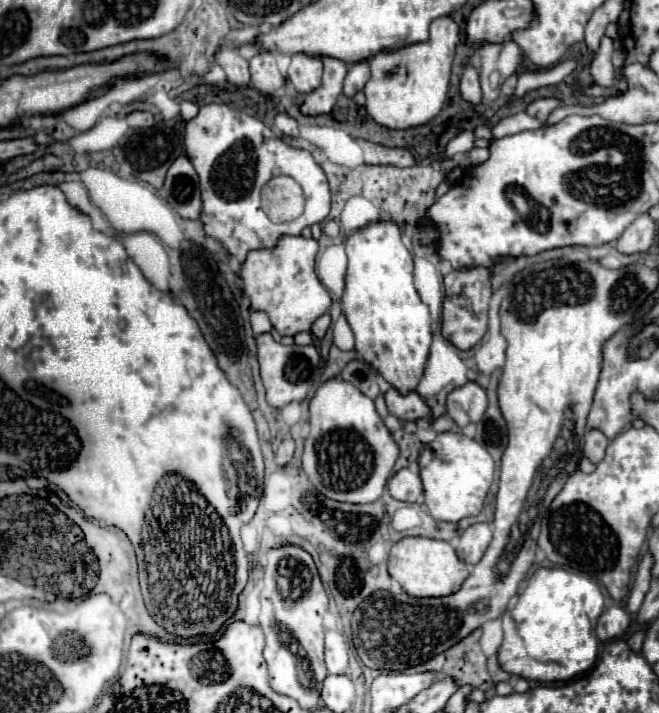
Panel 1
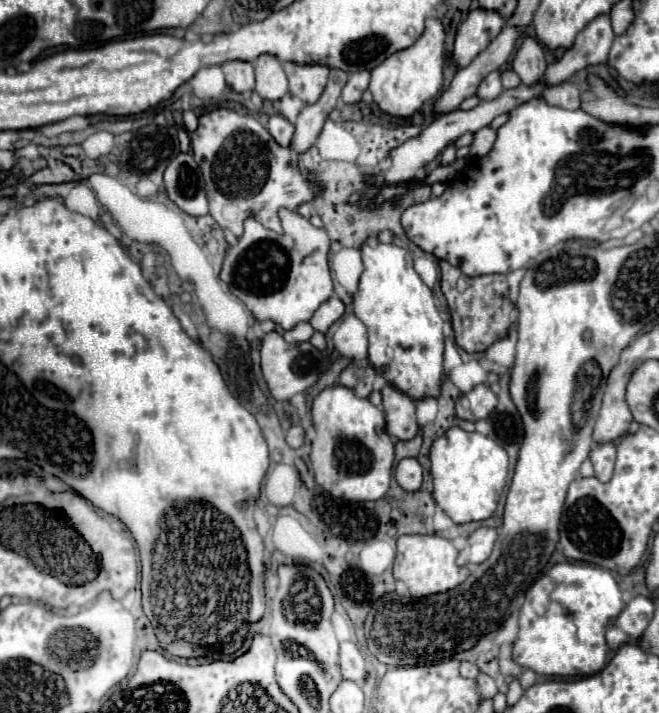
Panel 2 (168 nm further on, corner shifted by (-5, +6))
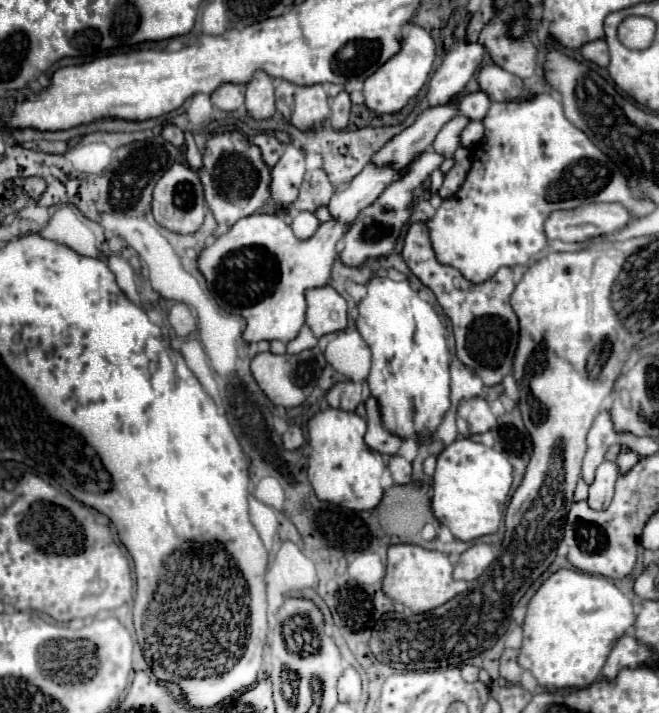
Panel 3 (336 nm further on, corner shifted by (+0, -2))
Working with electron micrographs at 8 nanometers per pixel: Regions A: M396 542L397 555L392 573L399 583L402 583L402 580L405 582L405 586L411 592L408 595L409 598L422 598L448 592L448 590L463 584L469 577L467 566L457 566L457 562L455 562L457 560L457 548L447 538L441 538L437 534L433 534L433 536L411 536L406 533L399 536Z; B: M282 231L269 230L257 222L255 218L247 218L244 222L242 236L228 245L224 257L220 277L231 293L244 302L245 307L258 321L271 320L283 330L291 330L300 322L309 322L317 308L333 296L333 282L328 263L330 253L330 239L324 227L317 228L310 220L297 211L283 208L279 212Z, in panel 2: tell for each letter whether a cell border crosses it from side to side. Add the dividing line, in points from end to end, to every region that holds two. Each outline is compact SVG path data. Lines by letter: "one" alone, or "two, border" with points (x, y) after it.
A: one
B: one

